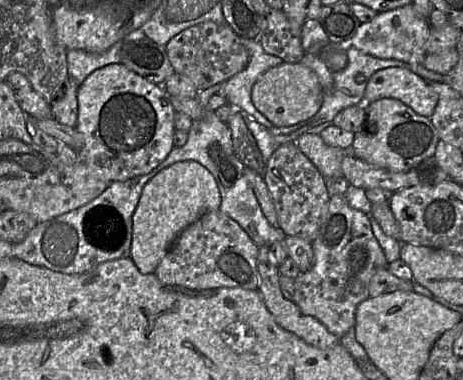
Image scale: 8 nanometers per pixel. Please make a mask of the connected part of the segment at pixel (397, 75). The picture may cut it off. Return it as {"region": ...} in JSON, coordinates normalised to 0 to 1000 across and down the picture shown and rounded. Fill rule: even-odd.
{"region":[[[866,176],[821,182],[793,211],[782,276],[823,258],[857,261],[924,311],[946,266],[946,250],[914,205]]]}

